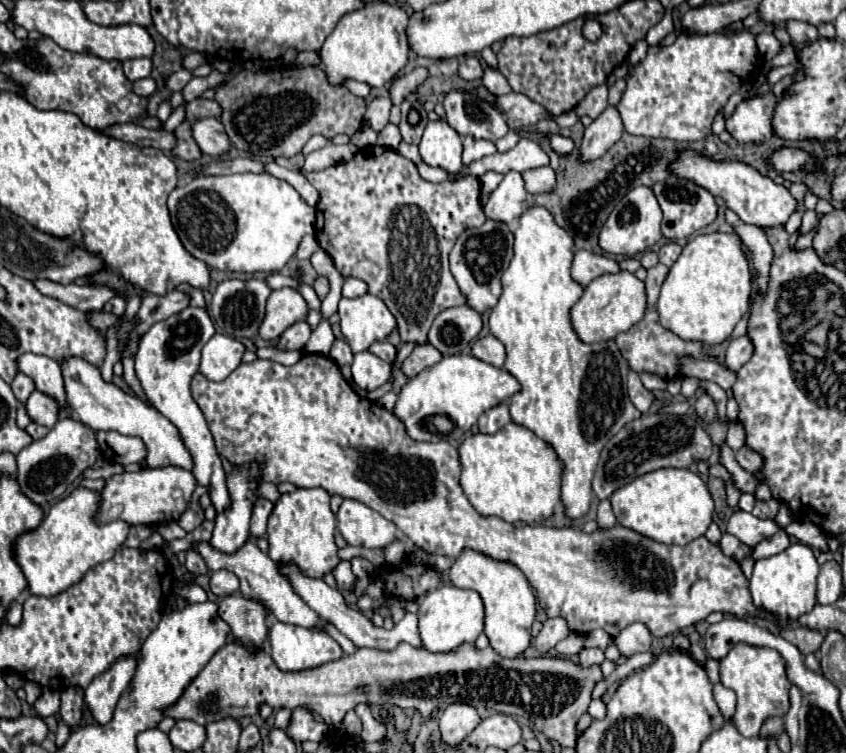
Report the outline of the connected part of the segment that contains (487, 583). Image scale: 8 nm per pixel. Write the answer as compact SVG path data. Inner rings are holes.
M465 550L449 570L451 582L461 590L475 590L485 604L485 634L501 658L517 658L531 646L531 624L535 622L535 596L523 572L473 550Z

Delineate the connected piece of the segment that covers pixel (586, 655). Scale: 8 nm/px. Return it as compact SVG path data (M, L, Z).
M583 648L579 652L579 666L581 668L591 668L591 666L599 666L603 664L605 654L599 648Z

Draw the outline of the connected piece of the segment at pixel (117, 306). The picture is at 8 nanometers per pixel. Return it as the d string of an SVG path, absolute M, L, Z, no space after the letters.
M115 296L115 298L111 298L101 310L103 310L103 312L111 312L111 314L115 314L115 316L121 316L121 314L125 312L125 300L123 300L121 296Z

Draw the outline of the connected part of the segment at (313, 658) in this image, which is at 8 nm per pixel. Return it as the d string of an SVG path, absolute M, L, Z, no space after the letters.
M277 622L269 632L271 658L281 670L307 670L345 656L343 648L323 632Z

